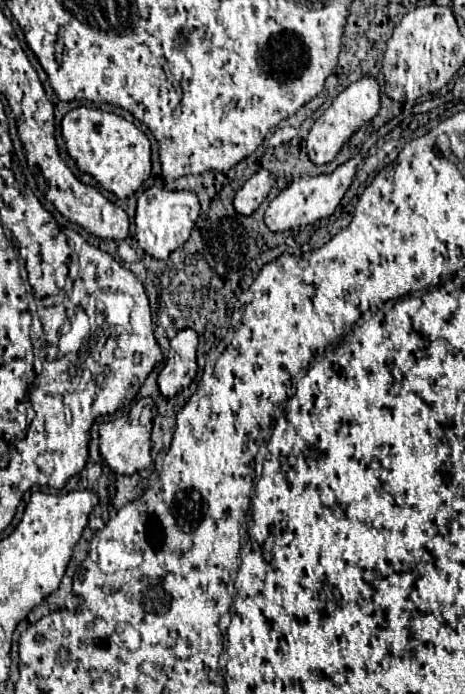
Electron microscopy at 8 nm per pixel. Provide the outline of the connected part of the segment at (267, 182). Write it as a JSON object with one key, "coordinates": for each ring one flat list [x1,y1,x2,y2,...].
{"coordinates":[[260,169,236,193,236,197,234,197,234,209,238,213,242,213,242,215,254,213,260,207,260,203,266,199,266,195,270,193,270,189,272,189,274,183,276,183,276,177,270,171]]}

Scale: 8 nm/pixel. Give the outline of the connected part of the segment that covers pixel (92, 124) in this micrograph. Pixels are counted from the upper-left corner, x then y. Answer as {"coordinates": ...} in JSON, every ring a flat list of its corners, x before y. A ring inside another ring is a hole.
{"coordinates":[[90,107,72,109,62,119,62,135,66,139,66,149,76,161,78,169,90,173,106,191,112,191,120,199,136,193,150,177,152,163,150,141,146,133,116,113]]}

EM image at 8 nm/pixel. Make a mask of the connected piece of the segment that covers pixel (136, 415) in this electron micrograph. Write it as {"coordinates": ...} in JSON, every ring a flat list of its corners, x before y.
{"coordinates":[[144,397,144,399,136,401,136,405,130,409,128,415,118,417,118,419,108,421,108,423,102,423,100,429,98,429,98,433,100,433,100,455,110,465,110,469,116,471,116,473,132,475,136,471,148,469,148,465,152,463,152,457,150,457,152,423,150,421,148,421,148,425,142,423,144,407,152,409,152,415,154,415,154,399,152,397]]}

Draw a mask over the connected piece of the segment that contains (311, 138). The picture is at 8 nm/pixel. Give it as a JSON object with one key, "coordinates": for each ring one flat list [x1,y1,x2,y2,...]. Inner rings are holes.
{"coordinates":[[362,77,356,83,348,85,334,101,332,105,316,119,316,123,312,125,310,133,308,133,308,157,312,163,322,165,322,163,330,163,338,151,342,149,344,143,348,143,348,139,362,127,366,125,376,113,380,111,380,85,374,77]]}

